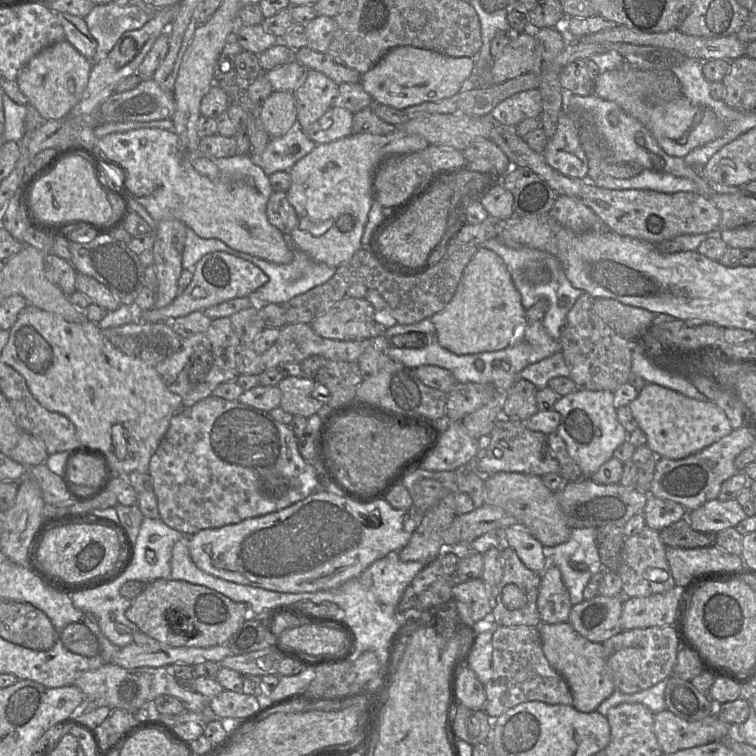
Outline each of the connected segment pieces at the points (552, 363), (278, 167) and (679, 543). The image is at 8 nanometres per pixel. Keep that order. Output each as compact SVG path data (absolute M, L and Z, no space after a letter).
M559 350L551 356L526 366L518 377L532 382L538 389L548 386L554 377L568 377L569 368Z
M298 122L283 136L270 138L266 149L259 155L250 156L254 164L261 167L269 176L275 172L289 171L296 162L309 154L315 147L316 143L311 140L304 129Z
M687 518L666 526L659 534L666 547L693 549L714 546L716 543L716 533L693 530Z

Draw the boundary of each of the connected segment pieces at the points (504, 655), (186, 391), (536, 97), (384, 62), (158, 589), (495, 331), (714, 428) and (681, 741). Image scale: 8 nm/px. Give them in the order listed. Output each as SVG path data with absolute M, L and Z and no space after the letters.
M527 625L496 627L492 638L492 676L484 686L486 692L484 711L492 720L527 701L573 704L568 683L544 655L538 627Z
M229 317L214 319L205 332L184 339L181 350L155 369L167 388L182 398L183 408L191 407L211 396L220 384L237 379L236 357L241 345Z
M536 88L503 100L491 111L490 116L498 124L517 126L527 118L540 118L542 109L542 96Z
M398 46L362 74L360 83L371 95L374 104L404 110L423 102L439 101L457 94L468 83L472 83L473 69L472 57L452 57L414 46Z
M170 578L146 583L144 590L133 599L125 613L127 619L136 624L141 632L172 647L212 647L225 644L249 618L249 614L250 609L245 603L234 601L206 586Z
M482 246L464 268L451 301L430 319L435 326L438 343L457 355L497 351L512 346L522 340L528 321L521 295L504 261Z
M646 383L629 407L639 428L647 436L646 445L656 457L674 460L686 458L733 430L727 415L713 401L696 400L654 383Z
M664 709L654 715L654 731L662 753L720 741L734 733L734 726L710 715L701 720L687 721Z

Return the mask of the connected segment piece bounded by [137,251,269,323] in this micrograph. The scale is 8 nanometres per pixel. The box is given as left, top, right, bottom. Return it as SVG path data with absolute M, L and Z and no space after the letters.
M222 251L203 256L195 265L193 274L190 285L169 305L164 308L137 311L137 319L147 323L170 322L176 318L187 316L193 312L204 311L209 307L234 298L249 297L250 294L264 286L269 280L266 273L250 261Z

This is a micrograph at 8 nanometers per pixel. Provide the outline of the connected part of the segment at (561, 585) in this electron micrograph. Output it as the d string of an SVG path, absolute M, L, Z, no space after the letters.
M549 564L540 574L536 603L541 622L555 624L568 621L572 604L569 591L557 566Z

